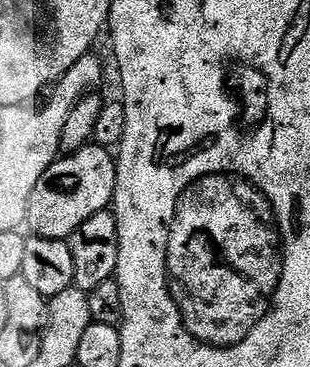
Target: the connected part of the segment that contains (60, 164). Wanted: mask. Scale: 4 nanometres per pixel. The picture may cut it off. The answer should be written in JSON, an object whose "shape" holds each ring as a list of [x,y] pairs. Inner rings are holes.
{"shape":[[[90,144],[77,153],[60,157],[40,177],[39,183],[36,184],[35,190],[31,194],[31,200],[28,201],[26,227],[31,228],[30,233],[34,237],[67,240],[80,224],[112,205],[116,179],[117,161],[114,153],[108,147]]]}

